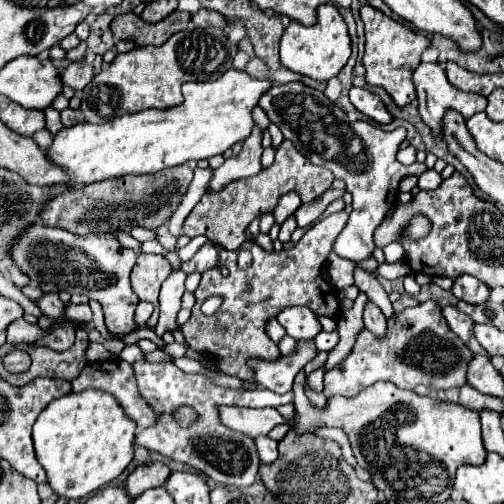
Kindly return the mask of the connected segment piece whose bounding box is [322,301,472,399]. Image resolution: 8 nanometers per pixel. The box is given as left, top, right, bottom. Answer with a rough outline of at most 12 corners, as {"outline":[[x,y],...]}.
{"outline":[[426,301],[362,329],[322,393],[354,397],[380,379],[434,391],[466,383],[472,353]]}

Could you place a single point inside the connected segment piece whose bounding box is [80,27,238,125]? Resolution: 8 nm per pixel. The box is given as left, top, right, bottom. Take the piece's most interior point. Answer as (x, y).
(149, 76)

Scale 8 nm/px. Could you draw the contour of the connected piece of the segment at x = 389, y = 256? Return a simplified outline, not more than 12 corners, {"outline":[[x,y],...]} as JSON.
{"outline":[[400,239],[384,247],[386,263],[402,259],[404,247]]}

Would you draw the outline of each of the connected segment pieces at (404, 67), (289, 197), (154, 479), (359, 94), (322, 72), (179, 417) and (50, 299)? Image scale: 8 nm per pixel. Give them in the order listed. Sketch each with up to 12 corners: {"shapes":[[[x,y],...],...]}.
{"shapes":[[[372,5],[366,27],[366,81],[398,107],[416,93],[412,71],[428,37]],[[296,191],[282,195],[274,219],[282,223],[300,205],[300,195]],[[160,461],[140,465],[124,489],[134,499],[146,489],[162,487],[170,469]],[[350,89],[352,105],[376,123],[392,123],[378,95]],[[334,3],[318,21],[290,21],[280,61],[318,81],[336,77],[352,51]],[[178,407],[174,419],[180,427],[196,423],[192,407]],[[46,293],[36,301],[50,319],[64,317],[66,305],[56,293]]]}

